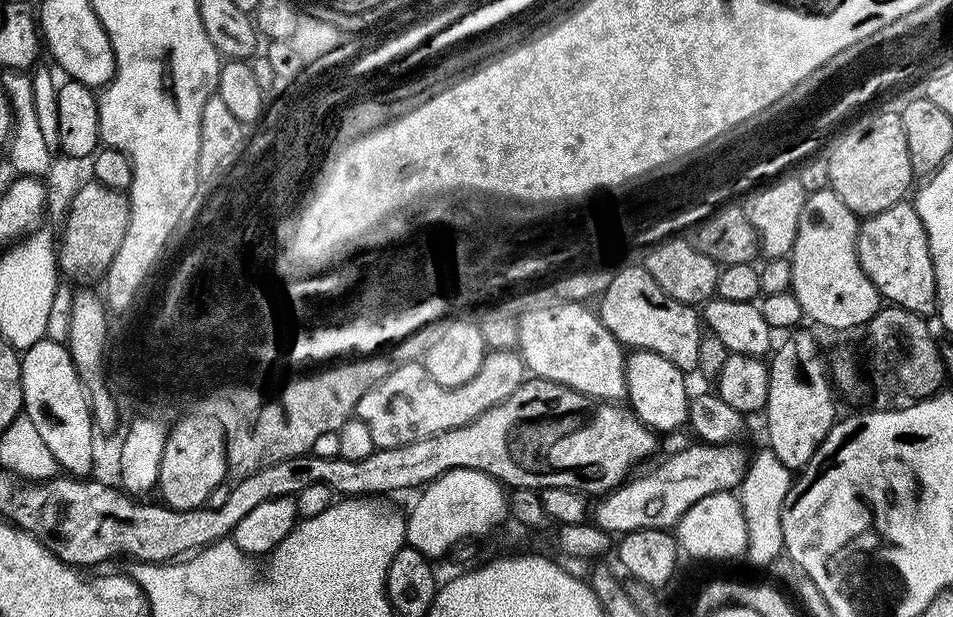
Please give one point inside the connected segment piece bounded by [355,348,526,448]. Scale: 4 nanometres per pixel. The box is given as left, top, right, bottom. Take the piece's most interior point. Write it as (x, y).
(407, 405)

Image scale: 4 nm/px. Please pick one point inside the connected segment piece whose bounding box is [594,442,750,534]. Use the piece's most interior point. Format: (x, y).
(659, 498)

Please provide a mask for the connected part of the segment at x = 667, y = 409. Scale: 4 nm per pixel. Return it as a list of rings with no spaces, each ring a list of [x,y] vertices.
[[[632,350],[627,353],[624,362],[624,377],[626,378],[627,403],[637,418],[657,434],[672,432],[675,428],[688,424],[688,402],[690,391],[684,385],[685,373],[678,366],[666,362],[653,352]]]

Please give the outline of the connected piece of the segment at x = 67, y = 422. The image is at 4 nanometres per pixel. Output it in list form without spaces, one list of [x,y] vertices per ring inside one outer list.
[[[45,338],[31,341],[27,347],[28,349],[23,349],[20,357],[21,388],[24,395],[23,415],[28,416],[30,421],[34,422],[35,429],[46,442],[47,449],[56,459],[57,465],[63,471],[64,468],[68,471],[65,473],[76,478],[87,477],[91,473],[88,471],[92,468],[92,434],[94,435],[92,410],[89,407],[89,396],[84,383],[80,380],[79,372],[68,351],[68,345]]]

